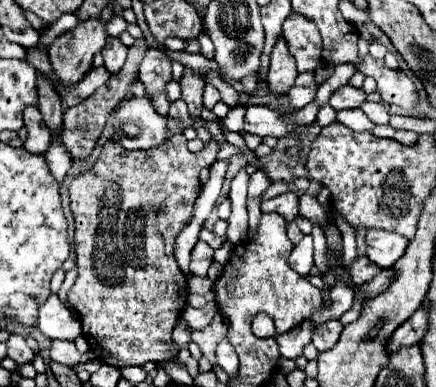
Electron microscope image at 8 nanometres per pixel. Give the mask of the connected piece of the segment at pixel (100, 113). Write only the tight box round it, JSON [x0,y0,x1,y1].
[60,39,148,159]

